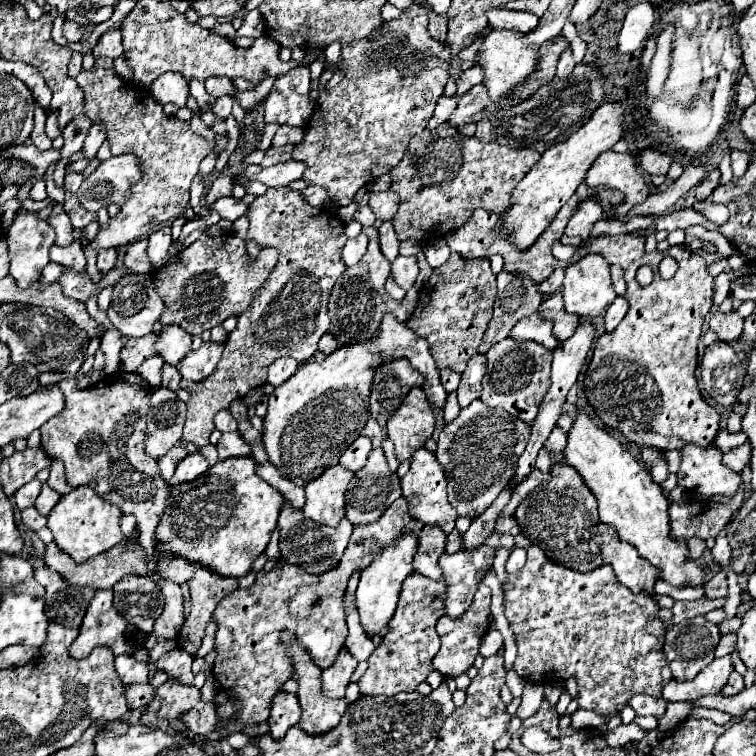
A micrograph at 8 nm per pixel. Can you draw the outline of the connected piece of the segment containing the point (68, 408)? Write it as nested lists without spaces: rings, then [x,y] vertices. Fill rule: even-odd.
[[[119,372],[113,376],[105,376],[97,384],[89,388],[79,388],[77,380],[67,378],[57,382],[59,390],[65,396],[65,408],[53,416],[53,420],[45,422],[41,430],[41,448],[47,452],[51,460],[63,460],[65,472],[67,472],[67,482],[77,488],[77,486],[91,486],[99,496],[103,496],[107,502],[115,504],[121,508],[121,512],[131,512],[137,518],[139,526],[139,542],[145,550],[147,556],[147,568],[153,572],[157,564],[151,560],[153,558],[153,548],[155,548],[155,528],[161,520],[161,514],[165,510],[165,504],[169,500],[169,484],[161,478],[157,472],[157,460],[147,456],[143,448],[145,440],[145,424],[147,424],[147,410],[149,410],[149,400],[153,388],[133,372]]]

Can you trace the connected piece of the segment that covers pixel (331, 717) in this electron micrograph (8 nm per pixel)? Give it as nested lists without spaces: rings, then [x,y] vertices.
[[[281,632],[281,644],[285,646],[285,652],[291,656],[291,664],[293,664],[293,678],[299,682],[299,690],[297,690],[297,698],[299,698],[299,706],[303,710],[299,726],[301,730],[305,730],[307,734],[325,734],[331,728],[335,728],[341,720],[341,716],[347,710],[347,700],[333,700],[323,696],[323,688],[321,688],[321,668],[315,666],[315,662],[311,660],[311,656],[297,644],[297,638],[293,636],[293,632]]]

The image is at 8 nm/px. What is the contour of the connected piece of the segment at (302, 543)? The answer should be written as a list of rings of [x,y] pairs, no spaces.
[[[283,504],[281,514],[279,514],[279,530],[281,530],[281,554],[289,564],[297,564],[301,568],[305,568],[309,574],[325,574],[333,568],[339,566],[341,556],[349,544],[351,532],[353,532],[353,524],[349,520],[341,520],[339,526],[335,528],[325,528],[319,524],[313,524],[309,520],[303,518],[303,514],[299,510],[293,510],[291,504]]]

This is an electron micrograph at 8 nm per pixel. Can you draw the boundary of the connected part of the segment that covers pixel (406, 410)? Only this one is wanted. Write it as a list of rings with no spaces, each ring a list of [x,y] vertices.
[[[413,388],[395,414],[387,422],[389,438],[395,444],[395,456],[399,462],[409,460],[413,452],[431,438],[435,428],[433,408],[421,388]]]

